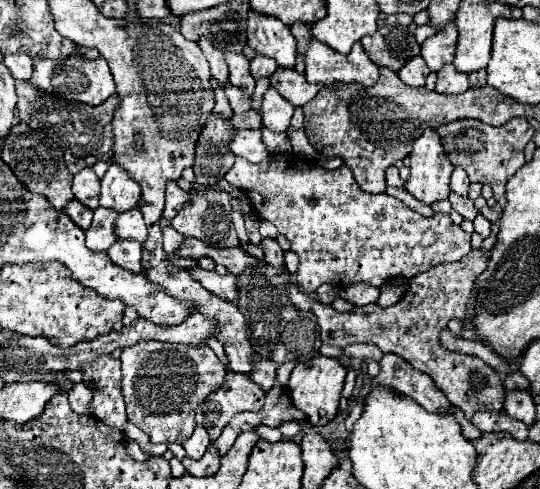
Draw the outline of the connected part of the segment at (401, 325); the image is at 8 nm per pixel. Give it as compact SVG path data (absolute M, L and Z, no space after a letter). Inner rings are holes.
M480 250L466 254L458 262L432 266L424 274L412 278L412 286L408 286L402 300L390 308L380 308L378 304L368 304L364 308L356 308L354 312L336 312L332 306L314 300L304 294L296 284L288 282L288 298L292 306L298 310L312 312L322 328L322 342L338 348L346 348L354 342L374 342L382 352L392 352L408 360L416 370L428 374L436 388L446 394L452 406L460 408L464 416L470 420L476 412L504 412L504 388L498 372L494 372L480 358L448 352L440 346L440 330L448 326L452 318L464 320L466 304L470 292L474 290L478 276L484 272L488 264L488 256Z

